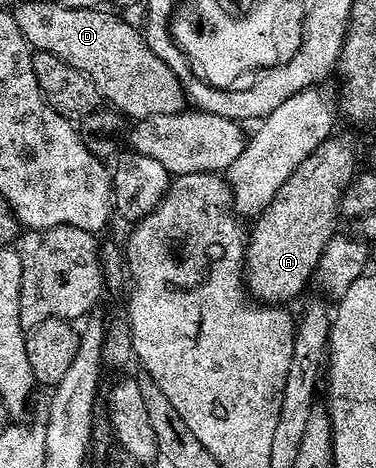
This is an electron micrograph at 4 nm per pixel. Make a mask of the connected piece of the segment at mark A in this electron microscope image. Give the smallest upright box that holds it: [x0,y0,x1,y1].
[244,133,358,305]

